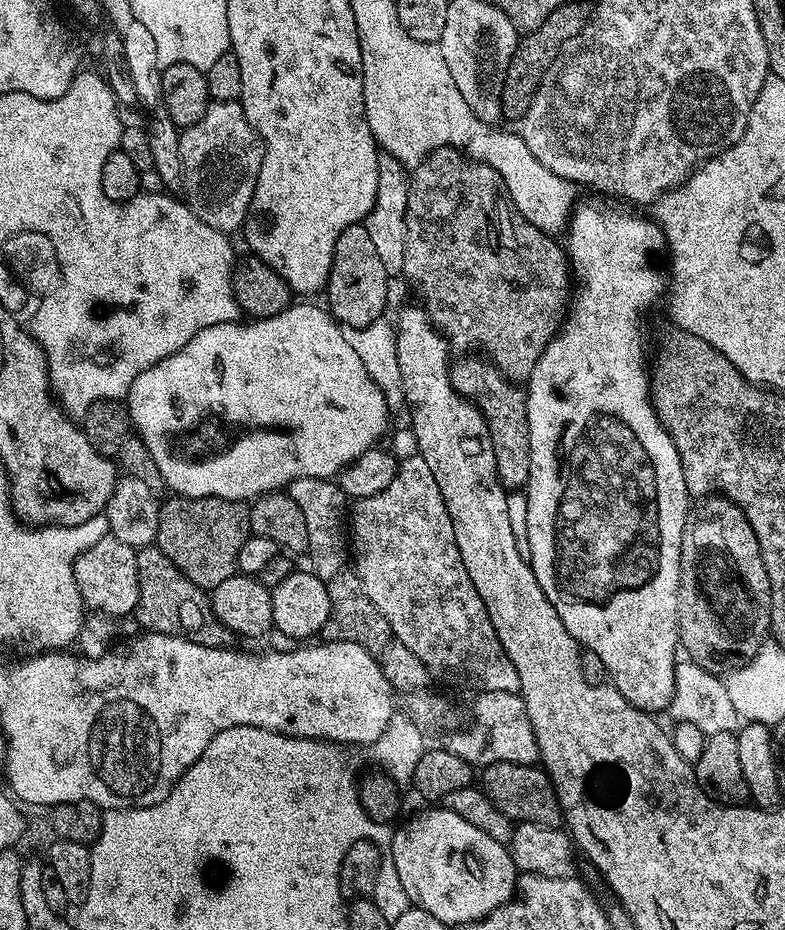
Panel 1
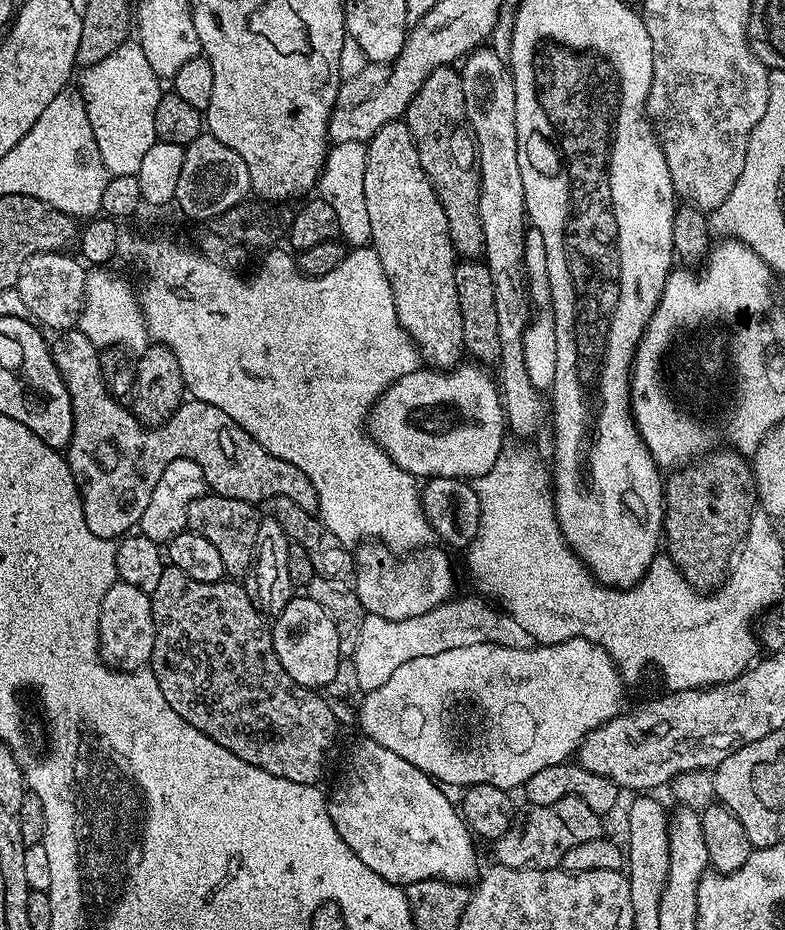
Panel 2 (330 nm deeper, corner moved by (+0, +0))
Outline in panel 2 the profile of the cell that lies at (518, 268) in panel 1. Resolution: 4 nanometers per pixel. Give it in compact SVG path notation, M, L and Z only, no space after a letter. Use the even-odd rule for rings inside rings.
M449 66L434 70L434 74L430 74L430 78L426 78L426 82L422 82L418 94L408 107L406 123L416 143L420 165L424 167L434 186L434 194L438 194L438 202L442 202L442 206L446 210L448 233L452 239L452 246L456 249L457 257L483 257L484 235L480 217L480 158L476 150L476 135L468 124L466 98L462 94L462 78L455 67Z

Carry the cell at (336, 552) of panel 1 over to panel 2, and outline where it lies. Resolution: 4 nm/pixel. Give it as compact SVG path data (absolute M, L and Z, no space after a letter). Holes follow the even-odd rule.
M64 330L57 336L60 337L50 344L52 357L56 369L64 373L66 390L72 403L72 437L66 449L66 459L82 498L84 524L90 526L90 534L98 534L100 540L109 542L129 535L139 525L142 510L146 510L150 494L154 494L154 486L158 486L158 478L162 478L162 470L166 470L170 462L183 459L198 463L204 481L215 495L238 498L254 505L259 505L260 500L271 501L277 496L285 496L298 502L302 510L310 513L317 511L318 494L314 490L314 482L310 482L310 478L306 478L294 462L274 458L270 450L254 442L254 438L250 438L250 434L246 434L246 430L242 430L230 414L218 410L218 406L210 406L210 402L188 398L165 424L145 427L125 405L124 408L120 405L123 403L117 397L106 390L106 382L102 382L100 352L94 343L79 330Z

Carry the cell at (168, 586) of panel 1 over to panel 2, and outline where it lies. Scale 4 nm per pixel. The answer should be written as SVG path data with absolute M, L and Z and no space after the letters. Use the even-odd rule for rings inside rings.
M165 567L158 587L150 593L152 598L152 617L154 618L154 650L150 661L150 674L156 679L157 691L164 700L170 702L173 715L181 721L190 723L204 737L214 741L219 748L230 750L242 762L250 762L250 766L258 766L266 770L266 774L274 774L278 778L286 778L290 782L299 784L316 784L319 776L324 772L324 763L328 760L328 751L336 740L338 723L334 714L330 712L327 699L319 691L303 688L286 670L282 670L282 662L278 662L278 654L274 654L272 630L264 613L256 609L256 604L248 597L247 587L232 578L225 578L218 582L194 582L194 578L187 576L181 568Z

